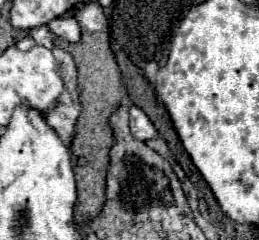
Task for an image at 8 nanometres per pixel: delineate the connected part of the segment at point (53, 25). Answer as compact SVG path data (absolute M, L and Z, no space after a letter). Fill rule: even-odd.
M64 16L64 18L56 18L48 24L50 32L68 40L68 42L78 42L80 40L80 26L76 22L74 16Z

